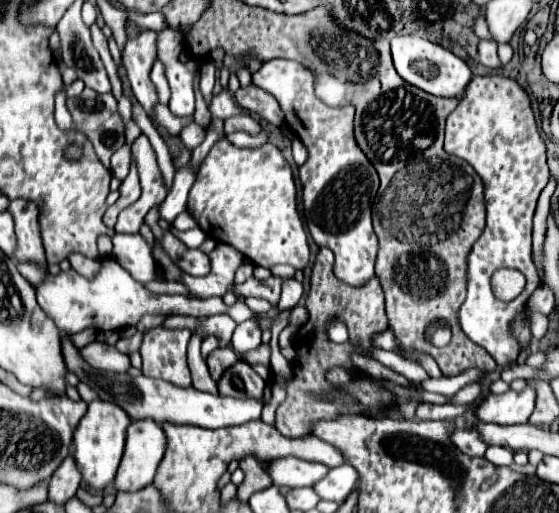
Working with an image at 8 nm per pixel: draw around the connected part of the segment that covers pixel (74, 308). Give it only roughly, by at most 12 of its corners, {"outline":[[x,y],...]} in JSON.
{"outline":[[115,258],[91,280],[47,274],[37,302],[65,334],[143,316],[254,315],[239,299],[151,292]]}

